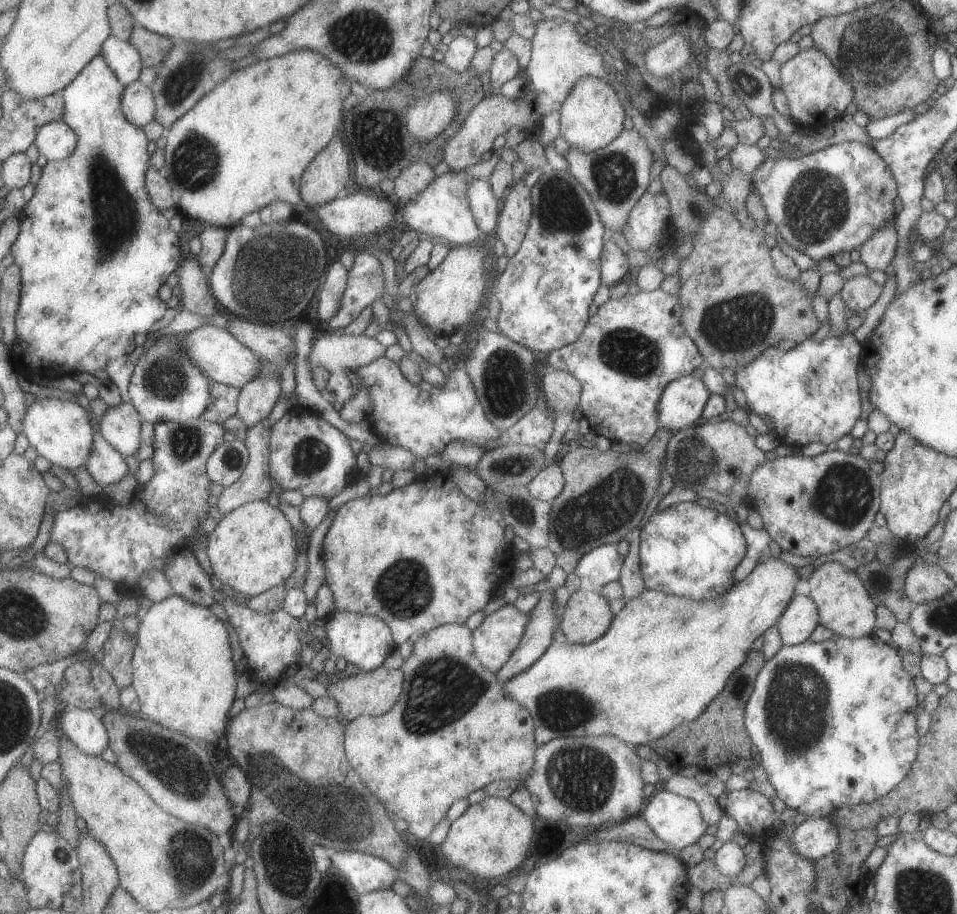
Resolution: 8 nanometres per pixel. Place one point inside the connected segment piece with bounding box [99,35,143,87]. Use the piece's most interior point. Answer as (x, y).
(123, 59)

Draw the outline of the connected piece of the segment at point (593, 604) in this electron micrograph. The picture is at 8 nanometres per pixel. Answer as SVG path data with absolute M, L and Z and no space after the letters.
M588 586L574 592L563 610L559 628L568 644L595 642L606 634L614 619L608 600Z

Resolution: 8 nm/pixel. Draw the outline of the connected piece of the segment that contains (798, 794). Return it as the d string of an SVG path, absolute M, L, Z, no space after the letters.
M834 635L824 642L812 642L808 639L794 646L783 646L779 652L774 654L762 666L762 670L757 675L754 691L746 704L745 730L752 744L758 748L760 754L760 764L768 774L772 786L777 792L778 798L786 807L794 808L799 812L800 818L810 818L814 816L831 816L842 806L861 805L862 802L870 803L878 798L886 797L890 790L895 790L906 779L910 766L914 763L914 758L918 755L918 746L921 738L918 736L917 690L913 678L904 670L902 653L891 645L882 642L874 635L864 636L856 639L844 638L844 636Z

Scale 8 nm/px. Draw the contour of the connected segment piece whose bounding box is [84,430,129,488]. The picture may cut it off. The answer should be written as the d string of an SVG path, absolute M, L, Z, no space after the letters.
M99 430L94 433L91 450L84 468L98 485L105 488L111 483L118 483L129 473L125 457L106 441Z

